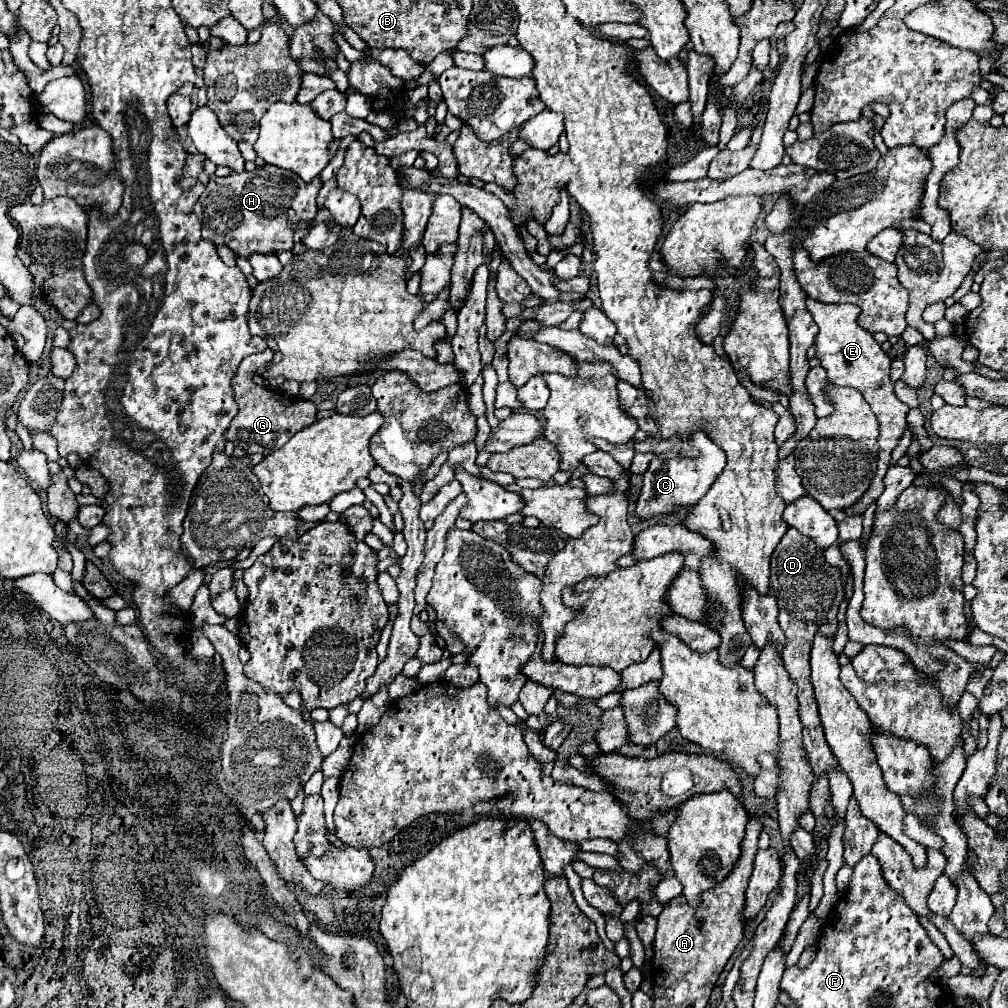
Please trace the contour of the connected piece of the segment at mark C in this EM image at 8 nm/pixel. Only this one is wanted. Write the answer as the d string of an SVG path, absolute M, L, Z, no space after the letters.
M696 432L690 438L690 444L700 450L700 456L694 460L686 460L686 458L666 460L660 456L652 458L650 468L644 474L644 484L634 510L634 516L638 520L660 520L660 518L672 516L678 508L696 506L698 500L708 492L710 484L714 484L714 480L720 476L726 464L724 452L718 446L714 446L714 442L704 436L704 432Z

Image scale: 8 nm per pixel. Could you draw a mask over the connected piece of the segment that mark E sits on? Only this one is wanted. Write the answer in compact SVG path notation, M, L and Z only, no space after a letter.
M808 298L806 308L820 328L820 334L816 336L816 358L822 362L822 368L826 368L828 382L834 384L834 386L852 386L858 392L862 392L864 400L870 404L870 410L874 412L878 424L880 424L880 436L878 436L880 448L878 448L876 476L874 476L870 488L856 500L856 504L852 504L850 508L844 508L846 516L862 516L864 510L872 502L876 502L878 496L884 490L882 480L884 480L884 474L890 466L890 454L904 434L908 406L904 402L900 402L894 394L894 384L890 382L890 376L888 376L890 374L890 358L880 348L880 344L872 338L872 334L868 334L866 330L862 330L858 326L858 322L856 322L858 312L860 312L858 306L852 306L852 304L818 304L818 302Z

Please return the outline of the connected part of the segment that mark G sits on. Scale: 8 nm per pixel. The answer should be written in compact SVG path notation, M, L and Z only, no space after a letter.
M264 350L262 354L248 356L240 364L240 368L232 380L234 400L240 406L240 410L234 416L232 426L226 430L226 440L234 442L248 454L258 452L258 454L266 456L266 454L274 452L274 450L282 448L286 444L286 440L290 440L298 430L302 430L304 426L308 426L316 420L316 406L310 400L286 400L280 396L280 392L268 390L254 382L256 368L264 366L268 360L272 360L272 356L274 356L272 350Z

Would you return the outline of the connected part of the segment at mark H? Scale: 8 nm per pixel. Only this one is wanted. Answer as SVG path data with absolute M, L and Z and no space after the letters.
M272 164L256 168L256 172L232 172L226 178L210 180L204 194L194 204L194 212L202 222L202 238L212 240L214 244L226 244L242 258L248 258L254 252L292 250L292 224L314 220L320 186L320 178L306 184L304 180L298 180L294 172L274 168Z

